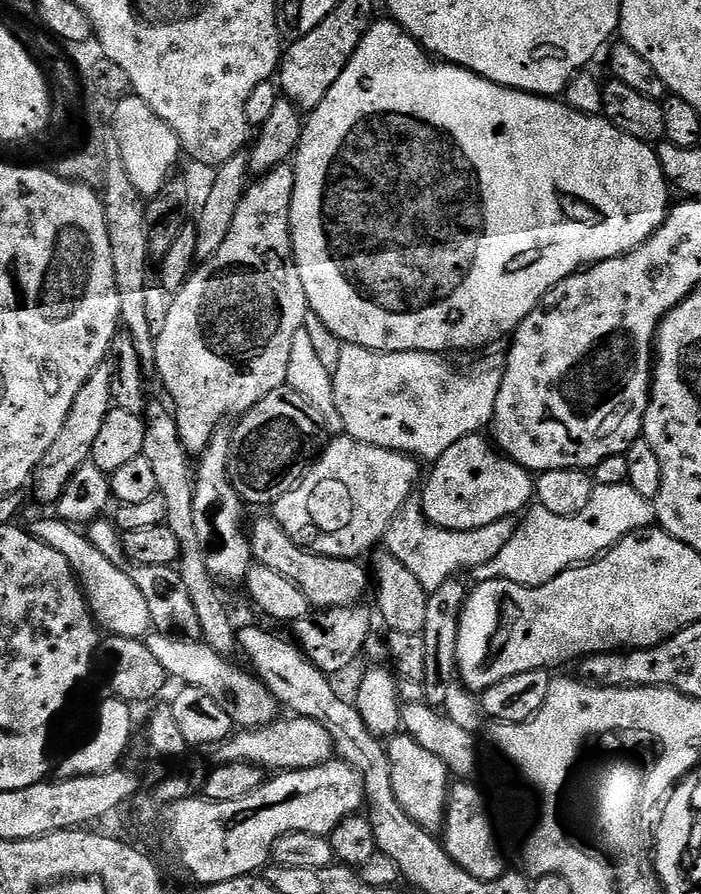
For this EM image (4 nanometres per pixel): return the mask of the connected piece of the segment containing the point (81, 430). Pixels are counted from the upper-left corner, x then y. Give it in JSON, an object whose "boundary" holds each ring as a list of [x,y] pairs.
{"boundary":[[[105,362],[97,366],[94,374],[78,390],[78,398],[74,398],[74,406],[70,406],[70,414],[62,426],[62,434],[54,438],[54,446],[46,450],[46,454],[36,463],[36,470],[30,481],[30,493],[40,504],[55,505],[56,500],[66,490],[66,482],[91,457],[94,441],[102,431],[102,422],[106,422],[106,414],[113,407],[112,403],[112,365]]]}

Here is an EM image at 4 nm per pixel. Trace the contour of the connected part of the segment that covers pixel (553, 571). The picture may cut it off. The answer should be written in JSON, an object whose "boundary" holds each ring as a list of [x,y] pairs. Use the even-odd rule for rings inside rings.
{"boundary":[[[628,483],[618,486],[596,484],[582,514],[559,516],[550,514],[550,510],[545,508],[532,506],[523,513],[522,519],[517,523],[510,542],[494,558],[471,569],[470,576],[476,584],[505,580],[527,588],[542,586],[567,568],[575,568],[603,556],[624,536],[653,527],[654,504],[642,498],[642,494]]]}

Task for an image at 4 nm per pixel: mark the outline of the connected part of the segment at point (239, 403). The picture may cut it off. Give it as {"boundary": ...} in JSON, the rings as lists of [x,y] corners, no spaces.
{"boundary":[[[286,163],[249,183],[242,202],[238,202],[238,214],[234,214],[226,242],[222,242],[218,254],[203,261],[173,295],[166,326],[157,335],[155,375],[160,376],[169,398],[176,403],[178,434],[190,454],[204,451],[227,416],[236,418],[249,412],[270,390],[287,385],[294,334],[304,327],[304,319],[310,311],[292,254],[292,227],[288,221],[295,181],[296,169]]]}

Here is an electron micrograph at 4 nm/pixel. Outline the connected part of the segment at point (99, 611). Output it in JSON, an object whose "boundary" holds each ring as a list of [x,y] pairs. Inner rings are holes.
{"boundary":[[[51,518],[52,520],[36,520],[30,524],[30,531],[42,542],[54,546],[66,562],[76,572],[76,579],[84,590],[84,597],[88,599],[88,606],[92,610],[93,617],[105,633],[114,636],[125,636],[130,642],[136,642],[139,638],[147,637],[152,628],[150,618],[150,606],[146,606],[146,598],[142,598],[142,590],[134,586],[134,582],[128,577],[127,571],[121,565],[110,562],[98,546],[89,542],[83,531],[77,530],[65,520]]]}

